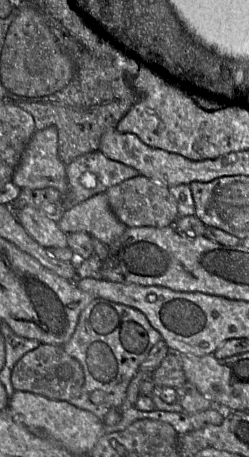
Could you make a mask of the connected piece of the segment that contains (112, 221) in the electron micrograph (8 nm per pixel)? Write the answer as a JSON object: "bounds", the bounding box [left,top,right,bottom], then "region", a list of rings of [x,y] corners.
{"bounds":[57,192,127,245],"region":[[[105,192],[65,210],[57,223],[67,235],[86,232],[106,245],[116,241],[127,228],[111,211]]]}

